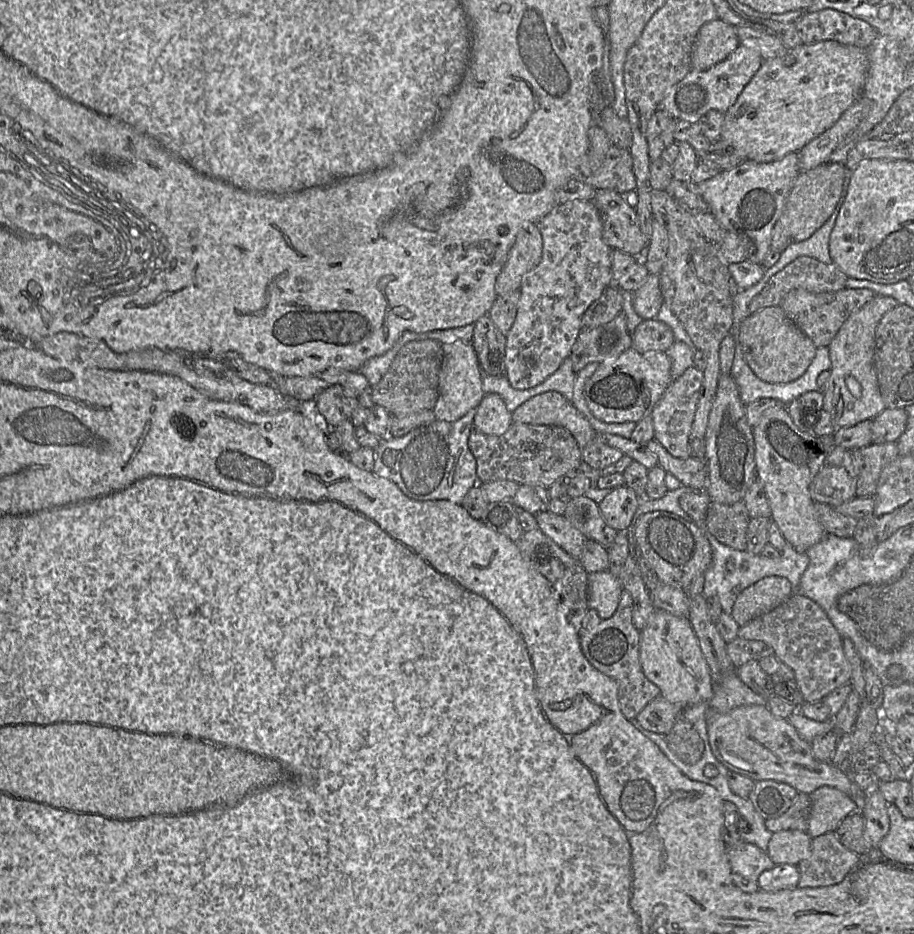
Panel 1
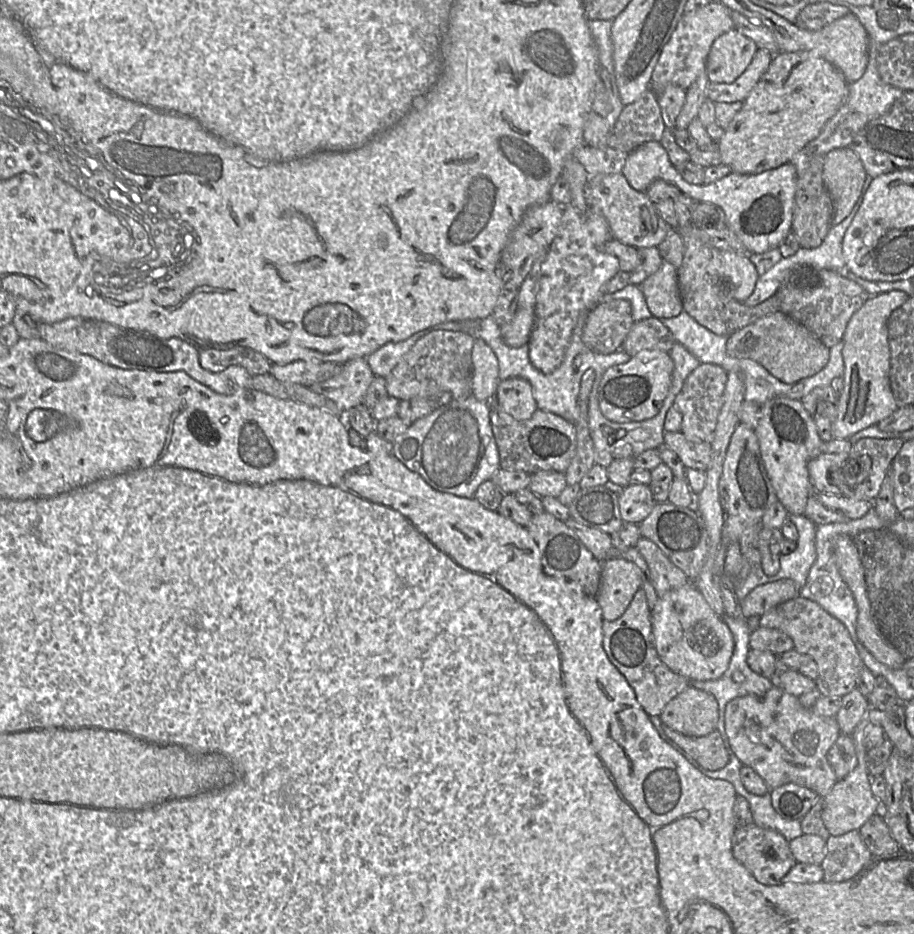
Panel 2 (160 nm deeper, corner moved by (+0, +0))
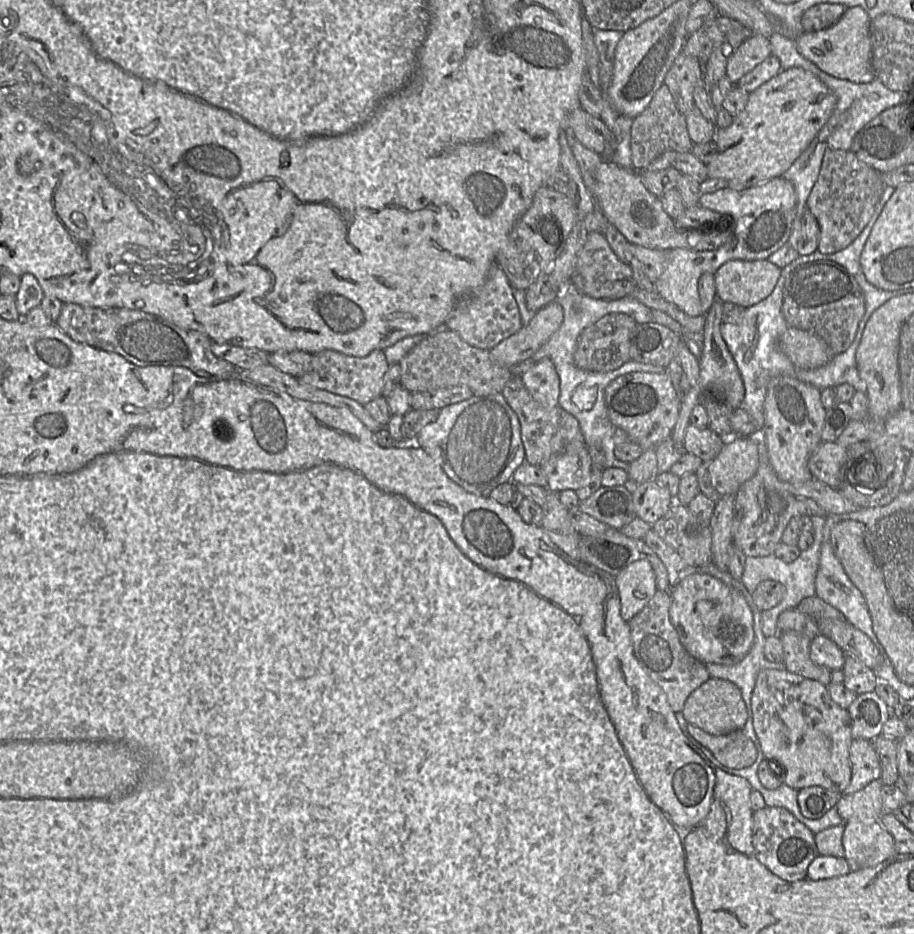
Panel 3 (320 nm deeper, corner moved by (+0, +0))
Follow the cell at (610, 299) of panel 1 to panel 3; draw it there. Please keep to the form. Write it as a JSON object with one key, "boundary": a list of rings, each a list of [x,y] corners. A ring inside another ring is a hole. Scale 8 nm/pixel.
{"boundary":[[[610,313],[584,328],[578,336],[574,353],[575,365],[586,371],[610,372],[631,360],[630,337],[636,322],[624,313]]]}

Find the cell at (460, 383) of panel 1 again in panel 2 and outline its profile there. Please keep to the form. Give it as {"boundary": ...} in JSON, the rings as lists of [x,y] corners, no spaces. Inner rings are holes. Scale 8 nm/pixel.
{"boundary":[[[480,338],[474,341],[472,363],[472,396],[480,401],[490,401],[501,382],[499,364],[492,349]]]}

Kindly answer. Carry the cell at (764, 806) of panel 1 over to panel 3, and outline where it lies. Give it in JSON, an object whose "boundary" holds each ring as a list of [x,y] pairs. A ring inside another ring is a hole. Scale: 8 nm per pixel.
{"boundary":[[[810,786],[798,790],[797,802],[804,817],[818,819],[836,806],[842,794],[845,793],[822,786]]]}

